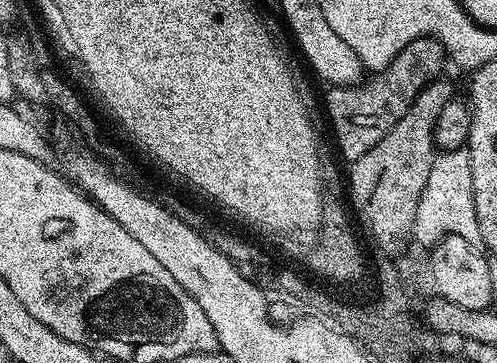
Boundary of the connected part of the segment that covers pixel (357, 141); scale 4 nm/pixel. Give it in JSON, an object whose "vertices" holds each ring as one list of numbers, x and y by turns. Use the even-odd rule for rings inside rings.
{"vertices":[[420,37,407,43,407,47,403,47,385,69,376,70,369,82,332,86,328,90,330,93,324,94,323,113,331,126,336,152,341,152,349,163,367,155,367,151,371,151,371,147,375,147,375,143,379,143,379,139,383,139,383,135,387,135,387,131,407,115,423,86,442,76,445,61,447,65,443,43,433,37]]}

